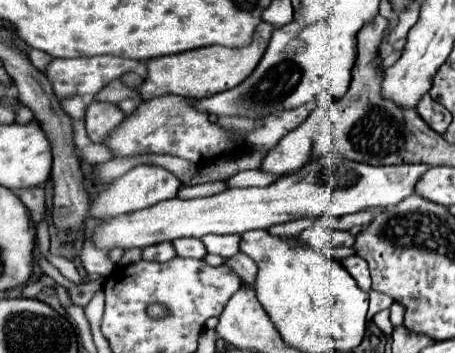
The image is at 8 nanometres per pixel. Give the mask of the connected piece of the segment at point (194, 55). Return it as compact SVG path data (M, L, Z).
M262 21L256 27L256 33L252 35L254 39L246 47L222 47L222 45L212 45L212 47L202 47L178 55L168 55L168 57L156 57L146 61L148 65L148 77L140 87L142 99L152 99L154 95L180 95L180 97L192 97L192 99L202 99L226 89L232 89L234 85L240 85L258 65L262 59L266 45L270 41L270 35L274 31L274 25Z

